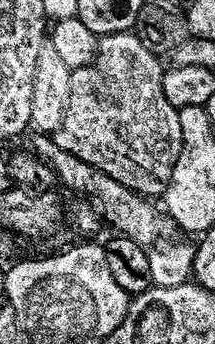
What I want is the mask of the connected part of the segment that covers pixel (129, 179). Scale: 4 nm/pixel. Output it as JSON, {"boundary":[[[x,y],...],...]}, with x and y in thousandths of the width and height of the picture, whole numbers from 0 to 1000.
{"boundary":[[[614,90],[460,105],[428,180],[340,203],[298,366],[251,387],[260,416],[288,422],[307,445],[437,480],[474,503],[530,515],[530,526],[674,573],[758,570],[851,422],[833,320],[772,294],[753,259],[767,198],[744,195],[744,183],[735,163],[698,154]]]}

